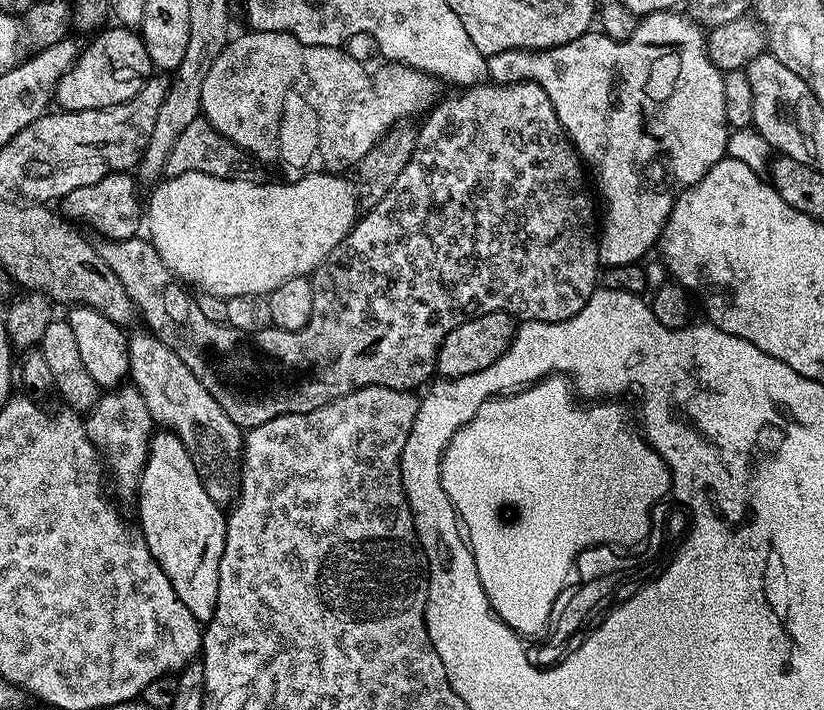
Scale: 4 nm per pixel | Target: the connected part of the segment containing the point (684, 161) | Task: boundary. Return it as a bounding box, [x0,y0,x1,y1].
[539,11,720,269]

